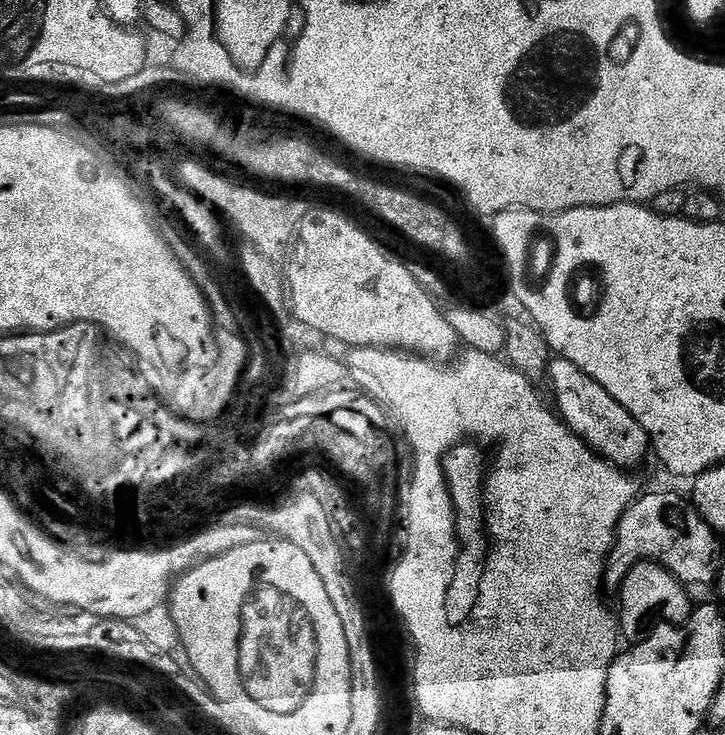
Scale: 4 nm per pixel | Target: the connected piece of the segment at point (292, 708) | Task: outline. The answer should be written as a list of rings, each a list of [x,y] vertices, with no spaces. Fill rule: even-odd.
[[[252,572],[252,584],[248,584],[248,592],[240,596],[240,628],[236,628],[236,684],[240,684],[240,692],[252,700],[252,708],[264,708],[268,716],[296,716],[304,704],[308,704],[308,696],[316,692],[316,672],[320,672],[320,632],[316,632],[316,620],[312,620],[312,612],[292,596],[292,592],[284,592],[284,588],[276,588],[276,572]]]

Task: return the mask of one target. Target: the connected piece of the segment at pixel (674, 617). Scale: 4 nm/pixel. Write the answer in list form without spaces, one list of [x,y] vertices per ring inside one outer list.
[[[645,558],[635,564],[630,574],[620,583],[620,608],[618,607],[618,628],[628,639],[629,645],[638,644],[657,624],[684,624],[692,614],[694,601],[688,597],[689,589],[681,584],[674,574],[664,569],[663,563]]]

